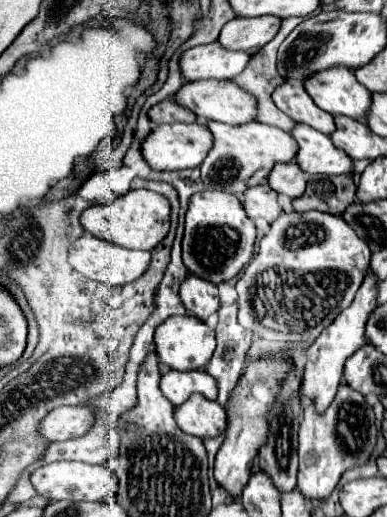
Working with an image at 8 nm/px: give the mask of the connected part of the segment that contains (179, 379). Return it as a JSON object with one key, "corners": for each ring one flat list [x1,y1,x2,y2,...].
{"corners":[[174,370,166,372,160,382,162,394,174,404,184,404,192,394,202,394,208,400,216,400,216,382,210,378,210,374,176,374]]}

